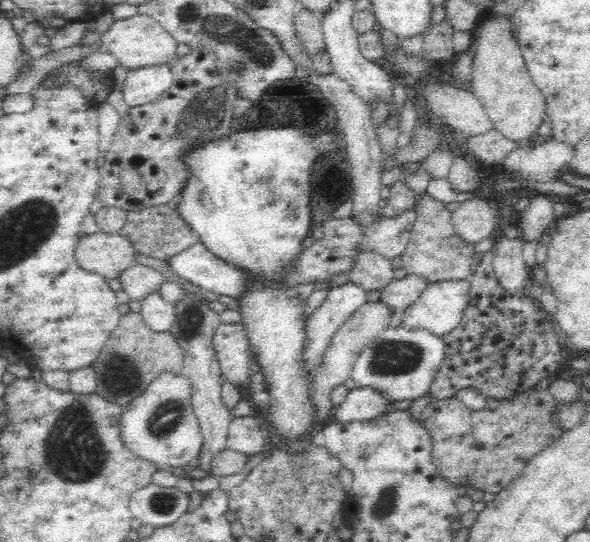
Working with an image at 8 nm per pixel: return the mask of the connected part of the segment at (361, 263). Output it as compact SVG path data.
M364 254L356 262L356 268L352 270L349 280L366 292L382 290L395 279L394 271L391 262L379 254Z

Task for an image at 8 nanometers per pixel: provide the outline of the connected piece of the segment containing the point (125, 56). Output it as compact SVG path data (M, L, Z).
M140 13L128 18L116 18L114 24L103 33L103 43L106 50L114 53L118 64L128 69L169 65L179 44L155 18Z

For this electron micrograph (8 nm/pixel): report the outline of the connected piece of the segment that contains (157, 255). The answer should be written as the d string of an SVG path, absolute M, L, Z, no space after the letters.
M168 203L127 211L126 224L119 233L131 239L132 246L135 246L138 253L166 262L200 241L193 228L181 217L179 209Z

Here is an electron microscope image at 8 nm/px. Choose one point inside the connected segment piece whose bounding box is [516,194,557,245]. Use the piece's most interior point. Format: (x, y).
(539, 215)

